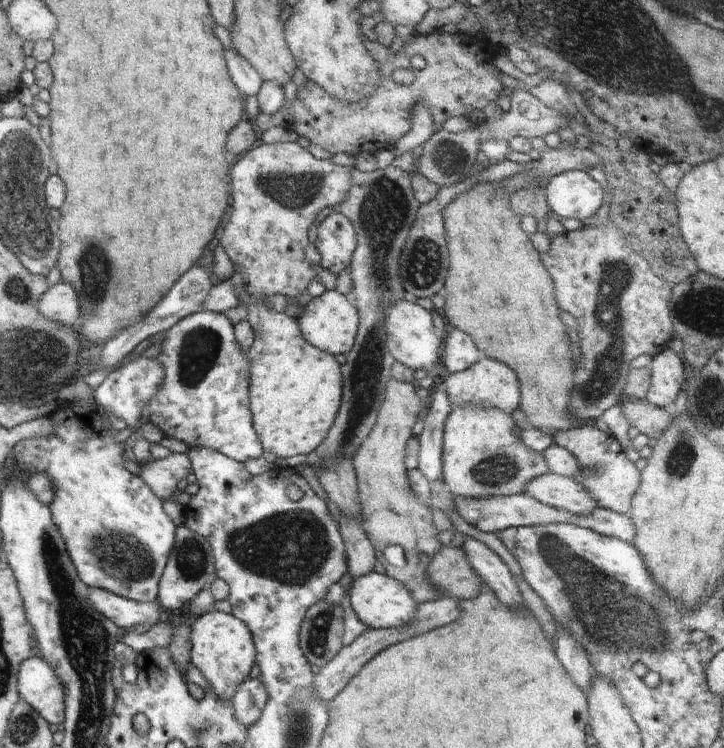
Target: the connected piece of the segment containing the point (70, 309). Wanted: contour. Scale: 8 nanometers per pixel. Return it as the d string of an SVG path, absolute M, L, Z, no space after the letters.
M56 284L48 294L44 294L44 302L40 302L40 312L44 310L44 318L52 318L55 323L76 327L80 316L80 306L76 292L70 284Z

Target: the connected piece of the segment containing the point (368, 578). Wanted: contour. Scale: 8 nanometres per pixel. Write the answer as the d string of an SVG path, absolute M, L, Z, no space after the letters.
M372 570L358 578L349 579L347 587L352 610L366 626L375 629L403 629L404 625L411 625L418 604L404 584L386 572L382 574Z

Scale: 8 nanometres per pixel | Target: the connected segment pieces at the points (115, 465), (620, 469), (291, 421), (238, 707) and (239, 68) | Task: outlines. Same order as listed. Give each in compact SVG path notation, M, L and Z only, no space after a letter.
M70 401L64 403L61 407L56 407L56 411L51 416L50 420L53 424L53 429L50 434L43 437L27 438L14 445L13 456L15 457L15 464L18 471L23 475L46 475L53 482L54 498L49 504L51 514L54 518L55 525L59 527L61 534L67 545L67 551L71 561L74 563L75 569L79 574L80 580L86 584L87 587L96 587L118 596L136 601L137 603L152 603L156 602L159 596L159 580L164 572L166 563L172 545L174 544L175 532L177 526L166 515L163 502L156 498L156 495L152 492L152 489L138 476L130 473L124 465L124 446L114 441L112 437L112 430L108 430L104 426L104 422L100 420L100 416L92 410L92 408L86 404L86 402Z
M593 422L579 424L570 429L558 429L552 436L553 444L562 446L576 458L578 470L573 479L602 507L615 513L629 515L632 497L637 493L641 471L625 455L621 444L612 434L602 431Z
M263 302L246 307L248 322L255 332L253 345L246 353L250 363L249 407L254 430L266 452L272 452L280 458L309 455L324 442L339 411L343 389L341 365L333 354L306 342L297 318L287 316L280 305L273 310L269 310Z
M247 678L231 698L235 717L248 728L257 718L267 701L265 688L258 679Z
M225 48L224 54L232 82L239 88L244 100L257 94L263 83L258 71L236 51Z

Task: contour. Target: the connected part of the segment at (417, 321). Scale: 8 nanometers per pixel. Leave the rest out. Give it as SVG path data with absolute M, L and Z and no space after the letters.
M405 297L388 305L383 314L383 325L390 354L412 372L426 369L431 374L434 364L442 358L438 354L442 333L434 327L431 313L418 305L414 299Z

